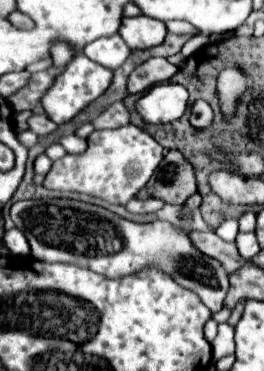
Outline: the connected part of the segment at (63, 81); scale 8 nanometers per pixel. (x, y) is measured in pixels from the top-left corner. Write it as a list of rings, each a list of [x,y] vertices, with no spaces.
[[[76,54],[70,60],[70,64],[64,68],[64,72],[58,74],[54,84],[46,90],[46,94],[42,98],[42,108],[44,108],[46,116],[52,118],[52,122],[64,124],[64,122],[72,120],[80,110],[84,110],[100,94],[104,94],[104,90],[110,86],[110,80],[112,80],[112,70],[88,60],[84,54]]]

